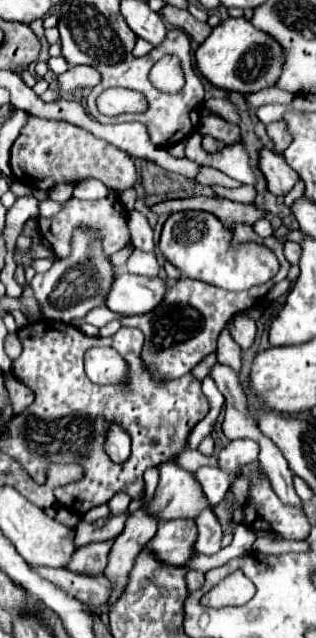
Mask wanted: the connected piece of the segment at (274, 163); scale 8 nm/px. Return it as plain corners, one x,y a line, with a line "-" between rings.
267,148
261,150
259,168
267,178
269,192
275,194
275,196
285,196
287,192
291,192
291,188
299,180
299,176
295,174
295,170
289,168
285,158
281,154
277,154
277,152
267,150

